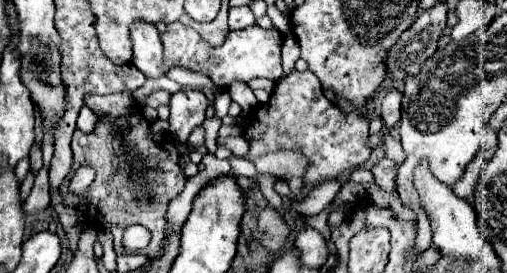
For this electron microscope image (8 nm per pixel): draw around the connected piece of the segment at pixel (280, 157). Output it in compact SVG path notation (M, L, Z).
M269 152L265 156L261 156L255 162L259 173L268 173L275 178L283 178L289 182L289 188L293 192L293 198L299 200L301 198L301 188L303 188L303 172L307 166L307 160L297 154L297 152Z

